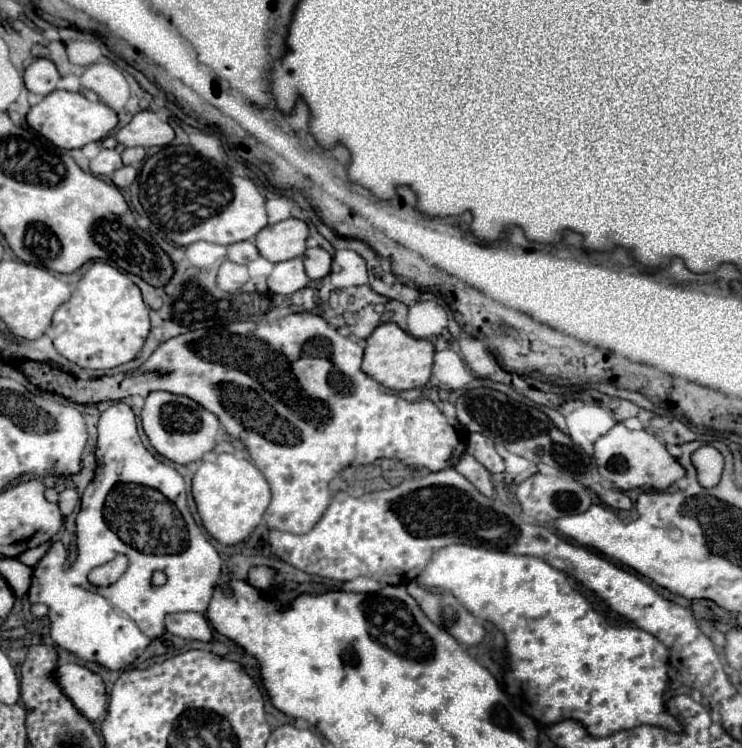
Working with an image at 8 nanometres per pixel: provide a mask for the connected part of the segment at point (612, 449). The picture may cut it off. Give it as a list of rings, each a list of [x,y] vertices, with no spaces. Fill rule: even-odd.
[[[615,424],[595,442],[595,462],[599,466],[599,474],[611,480],[619,490],[665,490],[685,476],[685,468],[667,452],[665,444],[647,430],[627,430],[623,424]]]

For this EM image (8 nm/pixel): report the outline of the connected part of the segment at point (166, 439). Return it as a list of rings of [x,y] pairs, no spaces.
[[[151,392],[145,400],[141,422],[145,420],[145,434],[151,446],[175,464],[191,464],[203,458],[203,454],[215,448],[215,438],[219,432],[219,420],[197,402],[187,396],[177,396],[169,392]]]

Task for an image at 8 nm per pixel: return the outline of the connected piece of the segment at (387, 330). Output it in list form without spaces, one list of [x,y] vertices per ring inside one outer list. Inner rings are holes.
[[[387,322],[375,328],[375,332],[367,338],[365,356],[363,356],[363,372],[375,378],[389,390],[411,390],[421,388],[431,378],[435,346],[429,340],[419,340],[403,332],[397,324]]]

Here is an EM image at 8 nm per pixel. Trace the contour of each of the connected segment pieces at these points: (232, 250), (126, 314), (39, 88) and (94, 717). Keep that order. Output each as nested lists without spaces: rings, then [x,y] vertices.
[[[251,240],[235,242],[235,244],[227,246],[227,258],[237,262],[237,264],[249,264],[257,256],[259,256],[259,252],[257,252],[257,248],[255,248],[255,244]]]
[[[93,262],[89,266],[89,270],[85,272],[85,276],[79,280],[77,290],[73,292],[71,300],[67,300],[65,304],[61,304],[57,308],[51,328],[57,334],[53,338],[53,346],[69,362],[73,362],[81,368],[109,370],[109,368],[117,368],[117,366],[127,364],[137,358],[137,354],[149,334],[149,308],[141,300],[139,288],[123,272],[119,272],[117,268],[113,268],[105,262]]]
[[[35,58],[25,68],[25,86],[29,92],[39,94],[39,96],[47,96],[49,92],[53,92],[57,88],[59,78],[61,76],[59,76],[55,64],[47,58]]]
[[[59,664],[53,676],[61,692],[89,722],[97,722],[105,714],[107,692],[101,676],[79,664]]]

